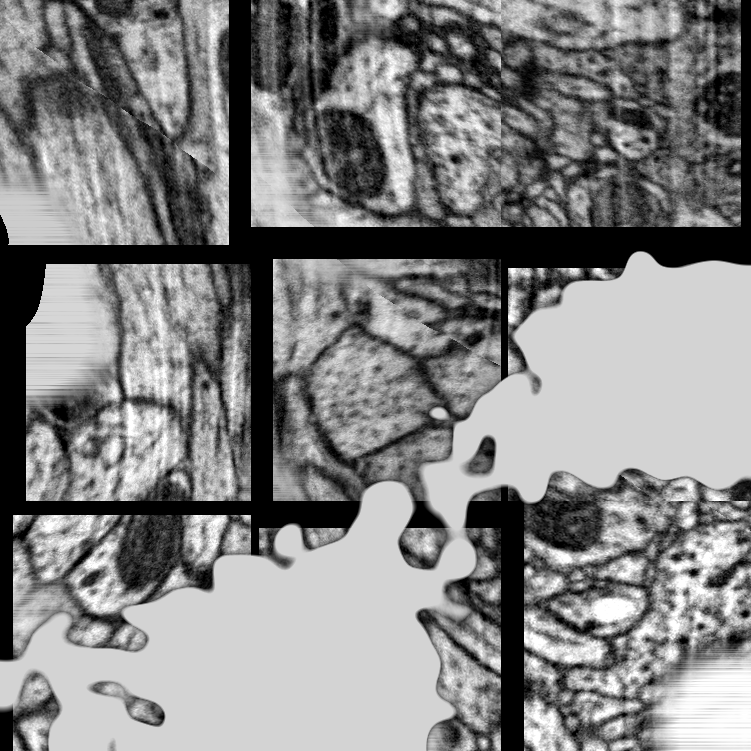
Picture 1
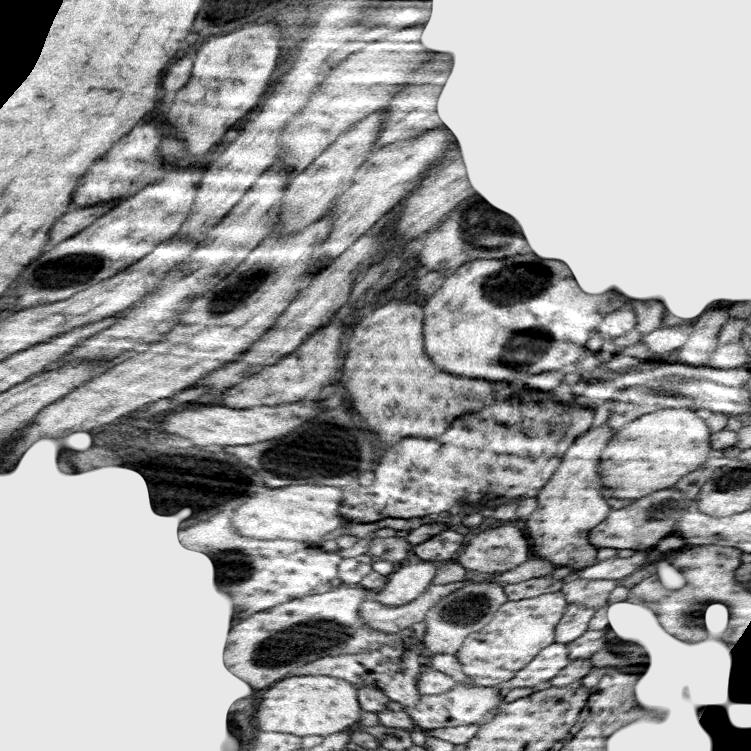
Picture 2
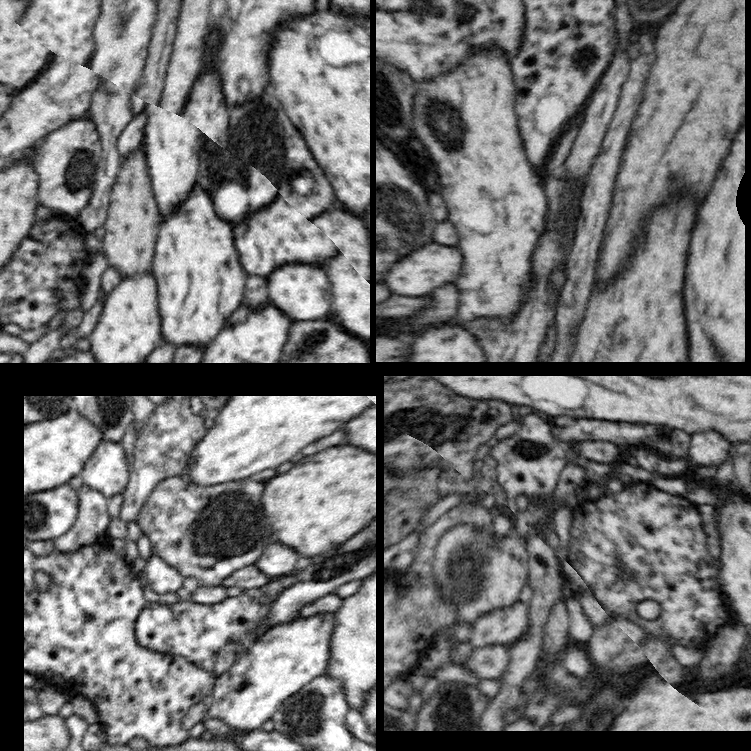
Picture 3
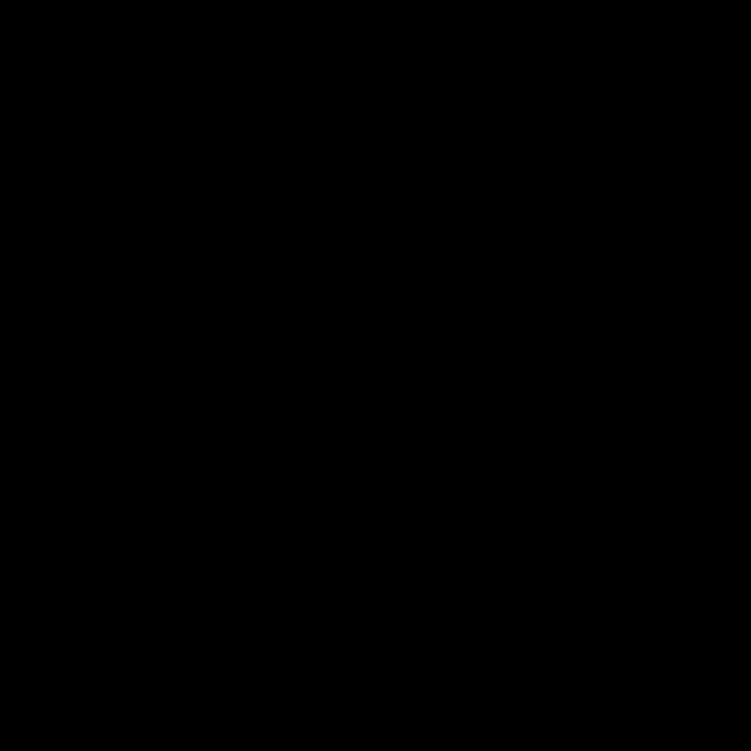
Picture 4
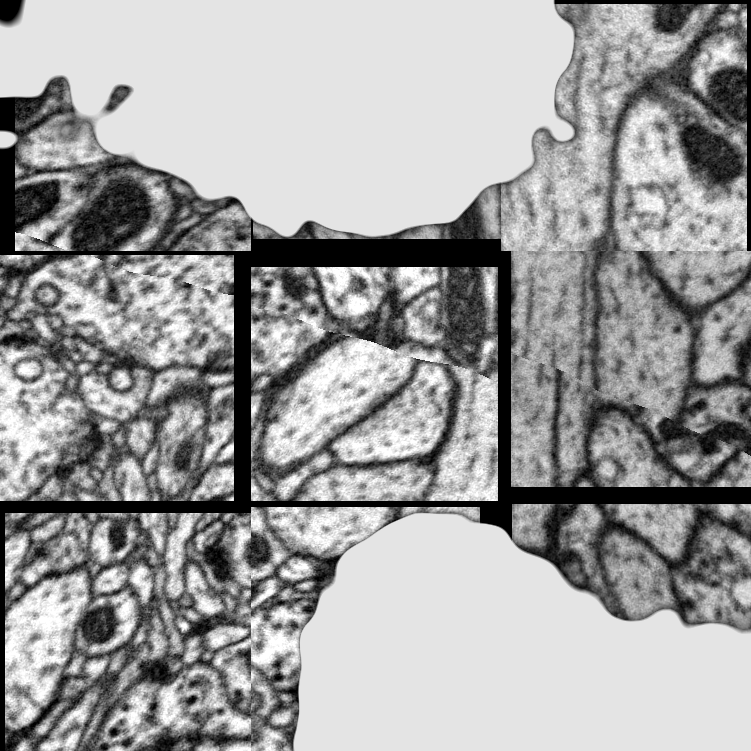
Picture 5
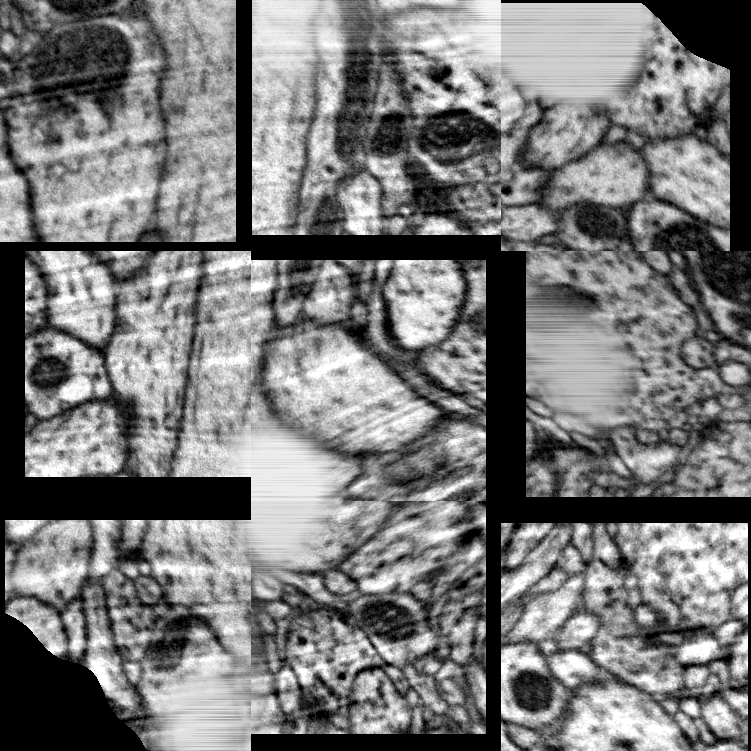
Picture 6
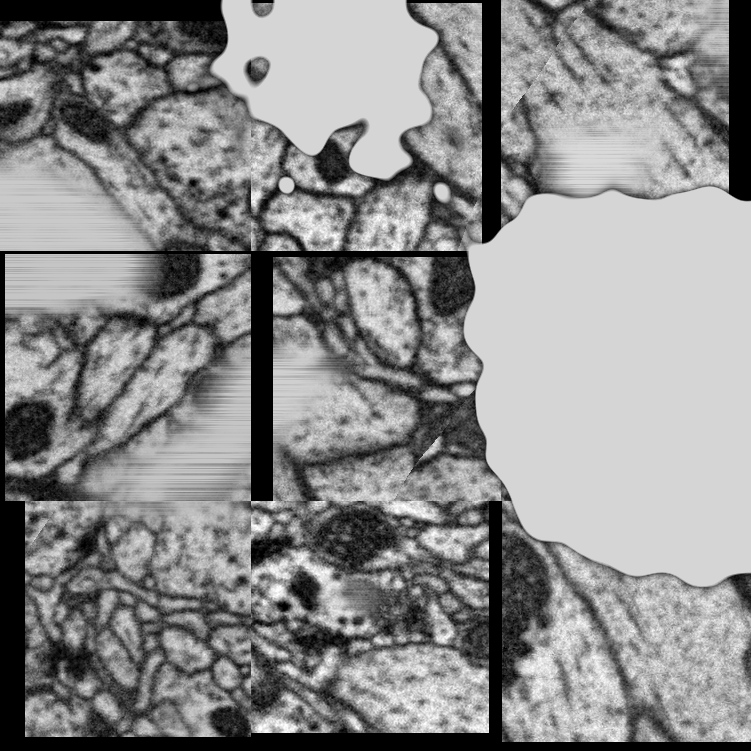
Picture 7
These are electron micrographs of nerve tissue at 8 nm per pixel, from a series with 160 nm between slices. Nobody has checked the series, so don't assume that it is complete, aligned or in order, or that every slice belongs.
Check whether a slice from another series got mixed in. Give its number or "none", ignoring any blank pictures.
2

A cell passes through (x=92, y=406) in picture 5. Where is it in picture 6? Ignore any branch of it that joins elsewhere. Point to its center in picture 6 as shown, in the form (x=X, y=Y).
(x=647, y=463)

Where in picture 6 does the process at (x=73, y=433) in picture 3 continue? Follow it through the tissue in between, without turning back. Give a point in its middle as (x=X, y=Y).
(x=629, y=749)

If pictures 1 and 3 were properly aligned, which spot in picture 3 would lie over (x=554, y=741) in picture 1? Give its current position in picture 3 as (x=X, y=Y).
(x=221, y=741)

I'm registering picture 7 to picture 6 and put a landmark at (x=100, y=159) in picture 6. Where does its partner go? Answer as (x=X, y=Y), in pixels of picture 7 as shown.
(x=542, y=635)

